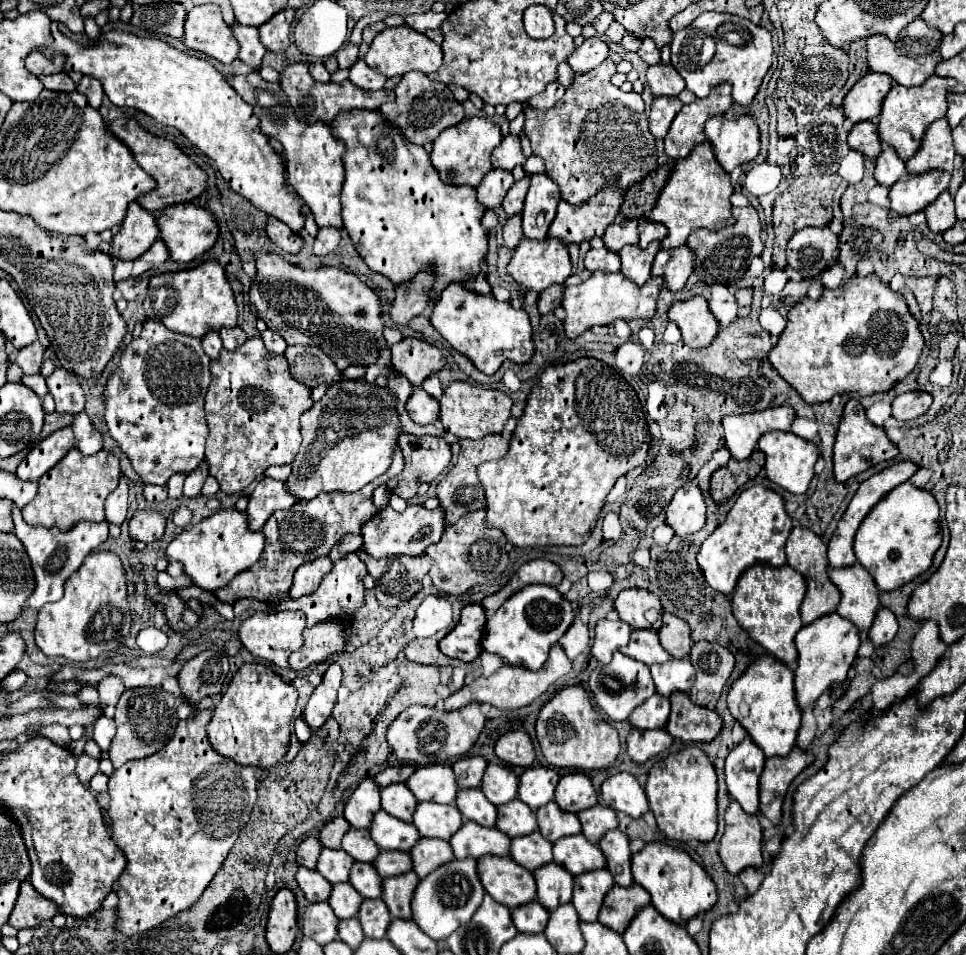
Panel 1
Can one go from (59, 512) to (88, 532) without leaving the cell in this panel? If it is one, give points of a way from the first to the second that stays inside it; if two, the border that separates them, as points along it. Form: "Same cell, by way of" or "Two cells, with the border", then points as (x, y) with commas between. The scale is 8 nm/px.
Two cells, with the border (21, 510), (24, 521), (31, 526), (58, 528), (61, 532), (68, 532), (82, 521), (91, 521), (98, 524), (105, 520)

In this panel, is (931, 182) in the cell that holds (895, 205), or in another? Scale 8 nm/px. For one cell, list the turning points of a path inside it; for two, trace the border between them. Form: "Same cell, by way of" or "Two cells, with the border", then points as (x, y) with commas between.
Same cell, by way of (915, 198)

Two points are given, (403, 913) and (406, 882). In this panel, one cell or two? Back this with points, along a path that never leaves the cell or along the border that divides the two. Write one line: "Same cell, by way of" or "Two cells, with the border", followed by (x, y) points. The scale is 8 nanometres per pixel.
Same cell, by way of (403, 898)

